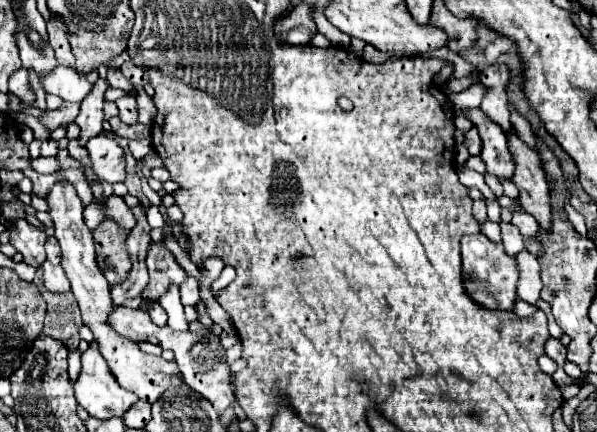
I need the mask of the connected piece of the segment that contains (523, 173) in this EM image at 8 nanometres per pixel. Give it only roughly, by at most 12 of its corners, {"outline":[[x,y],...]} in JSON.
{"outline":[[506,132],[520,204],[550,228],[550,200],[538,154]]}

